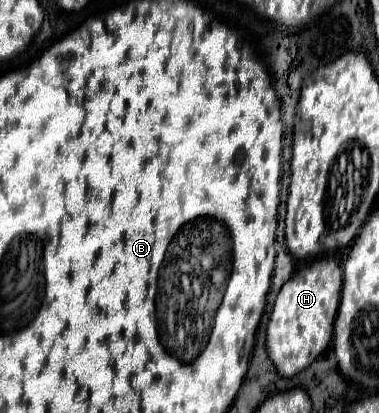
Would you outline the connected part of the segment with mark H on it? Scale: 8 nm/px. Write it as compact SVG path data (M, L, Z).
M317 259L299 269L279 291L267 325L267 353L281 377L293 377L309 367L329 345L339 307L343 271L335 259Z

